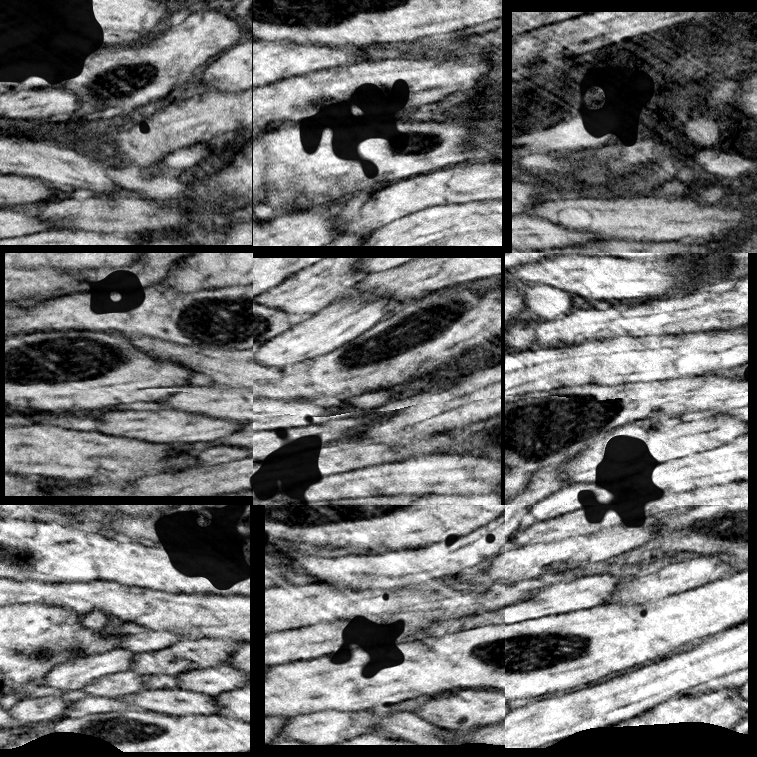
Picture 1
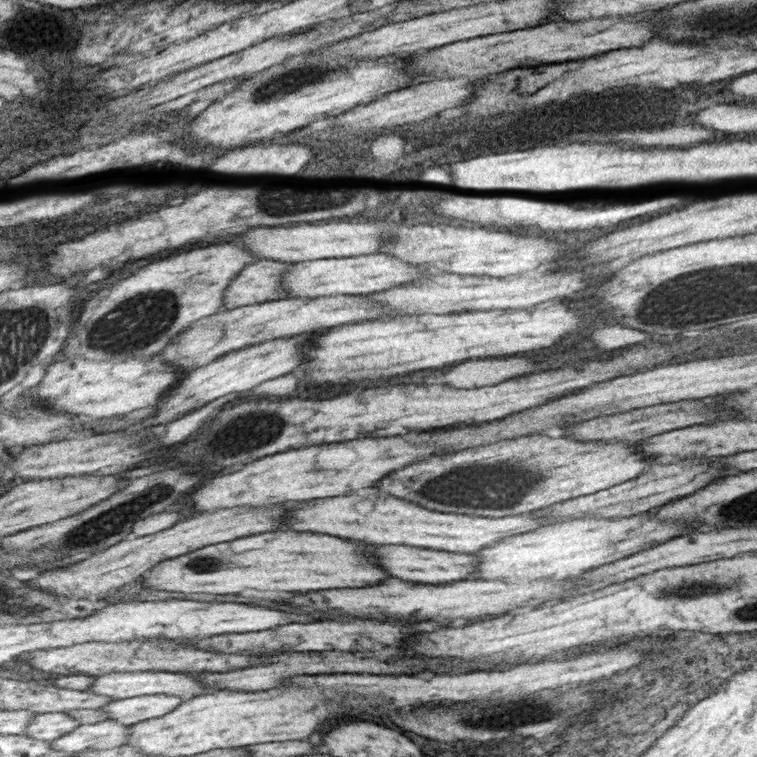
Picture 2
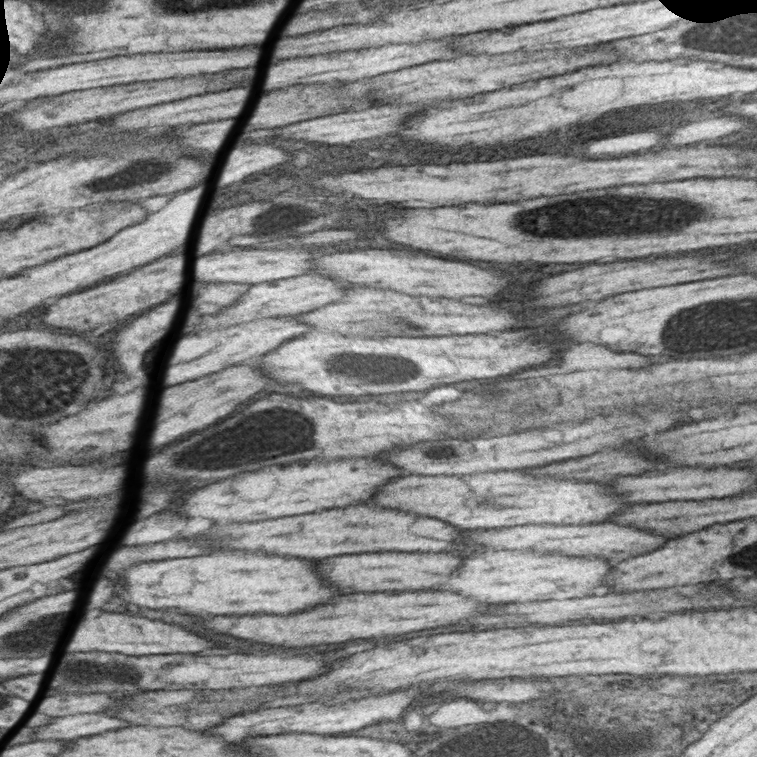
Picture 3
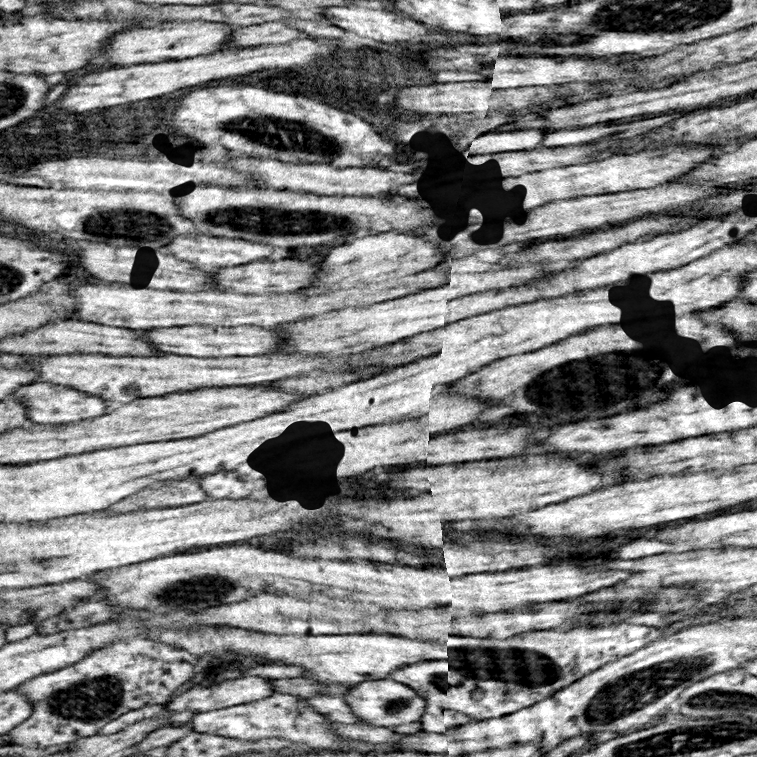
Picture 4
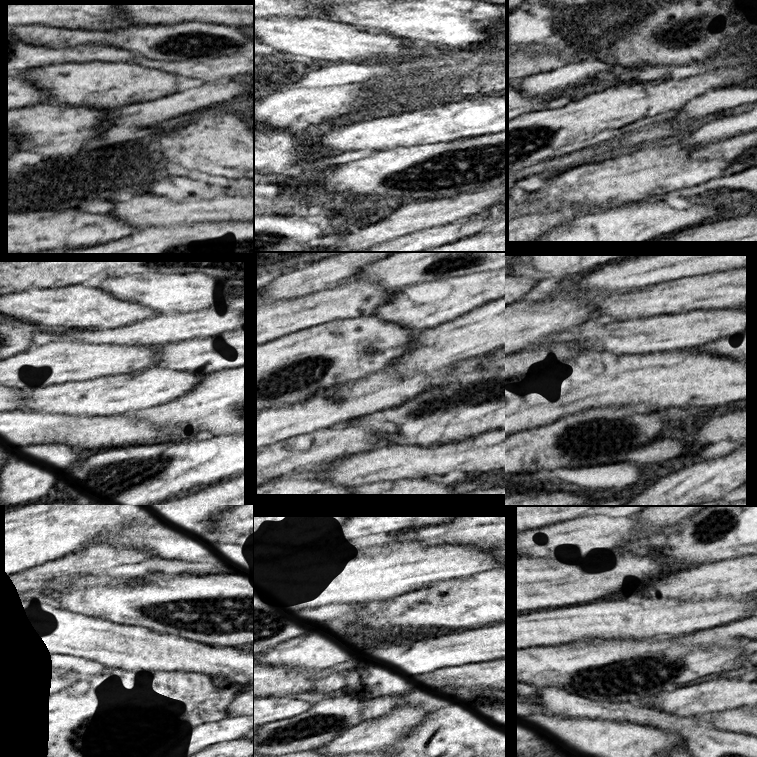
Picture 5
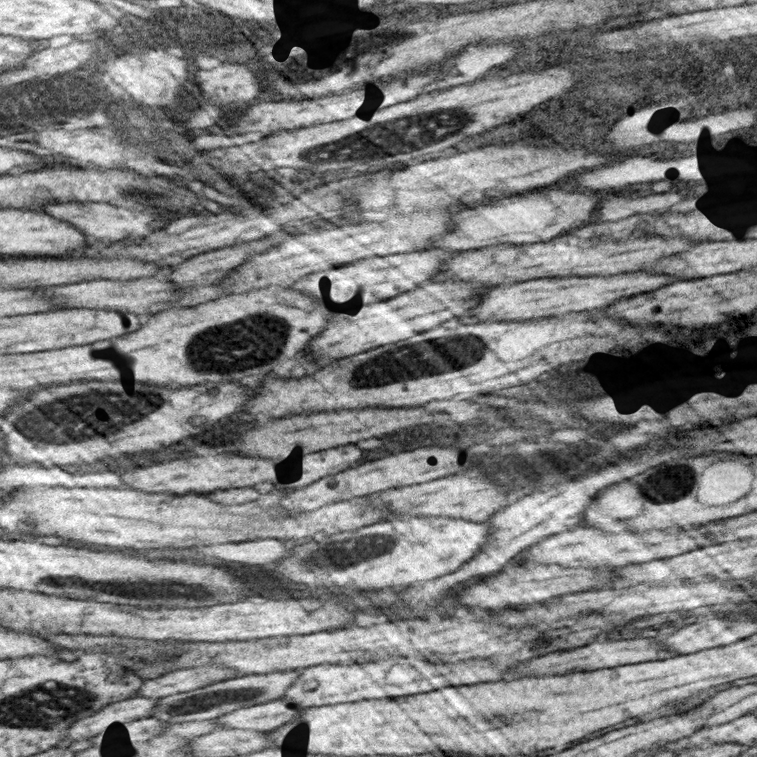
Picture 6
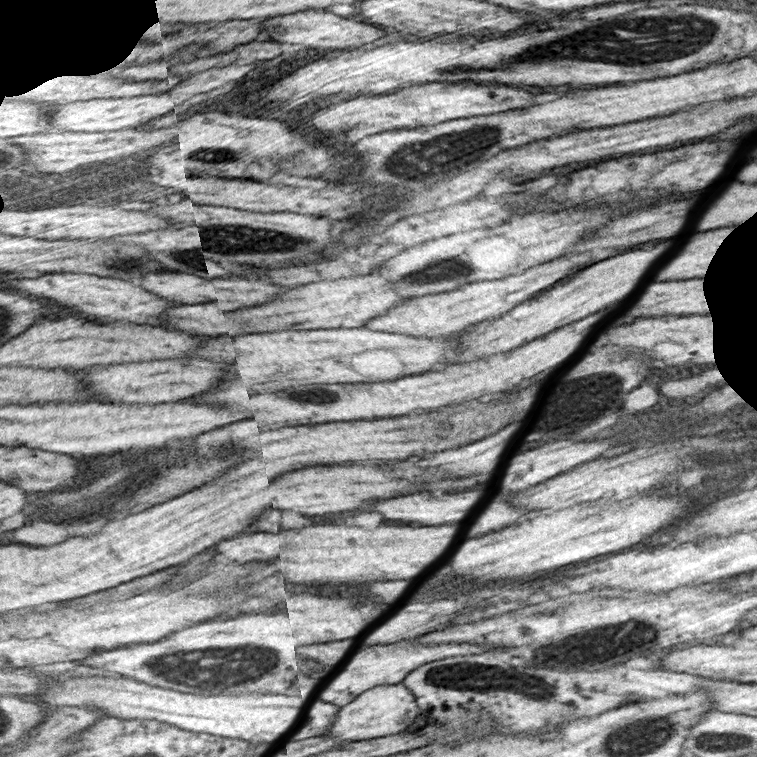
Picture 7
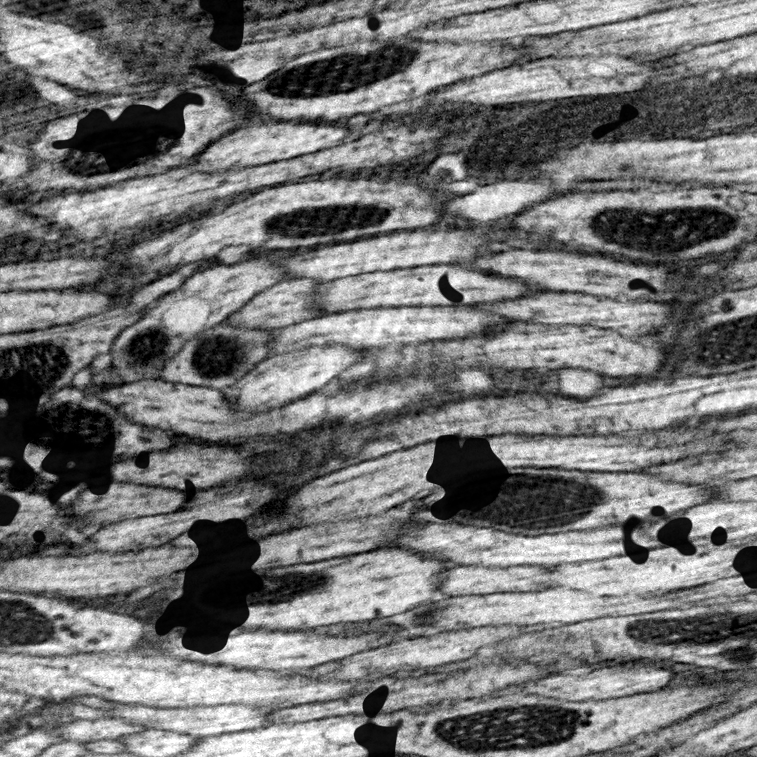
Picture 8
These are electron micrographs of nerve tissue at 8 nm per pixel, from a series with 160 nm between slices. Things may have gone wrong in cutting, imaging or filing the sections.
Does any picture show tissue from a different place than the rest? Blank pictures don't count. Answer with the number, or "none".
none

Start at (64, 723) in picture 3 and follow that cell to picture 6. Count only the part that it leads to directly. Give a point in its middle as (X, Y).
(271, 716)

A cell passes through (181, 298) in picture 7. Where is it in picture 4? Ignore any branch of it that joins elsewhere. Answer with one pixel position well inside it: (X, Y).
(197, 251)

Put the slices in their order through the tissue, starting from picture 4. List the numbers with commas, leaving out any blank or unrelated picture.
4, 7, 5, 6, 1, 8, 2, 3

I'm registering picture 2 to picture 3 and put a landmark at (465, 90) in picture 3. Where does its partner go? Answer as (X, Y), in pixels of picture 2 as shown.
(440, 80)

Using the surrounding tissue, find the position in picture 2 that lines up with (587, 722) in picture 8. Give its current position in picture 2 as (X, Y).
(611, 694)

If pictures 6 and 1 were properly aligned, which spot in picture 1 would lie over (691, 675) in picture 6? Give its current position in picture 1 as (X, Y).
(712, 606)

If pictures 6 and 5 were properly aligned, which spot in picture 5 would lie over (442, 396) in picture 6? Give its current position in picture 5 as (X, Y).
(483, 438)

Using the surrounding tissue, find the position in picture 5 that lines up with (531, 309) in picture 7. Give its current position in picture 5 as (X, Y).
(547, 301)

